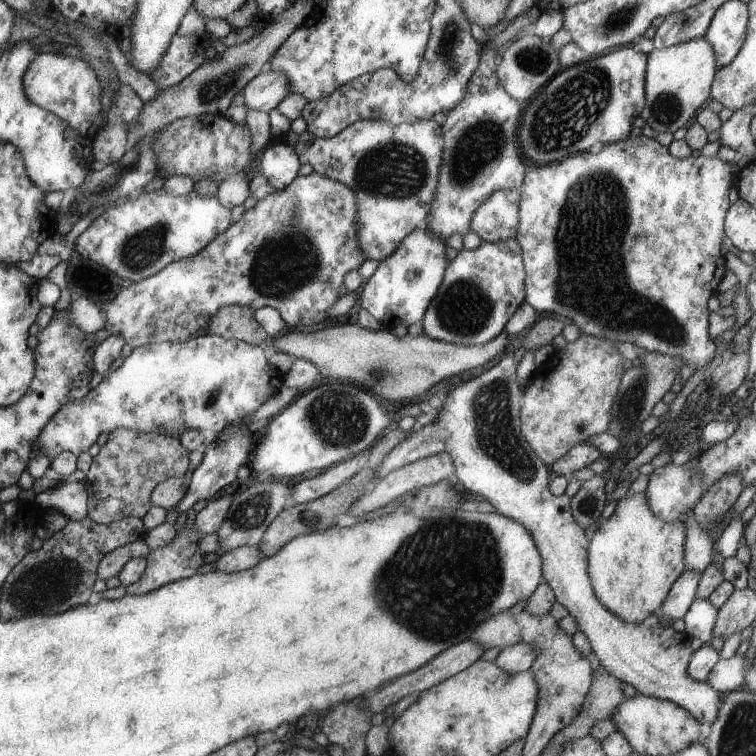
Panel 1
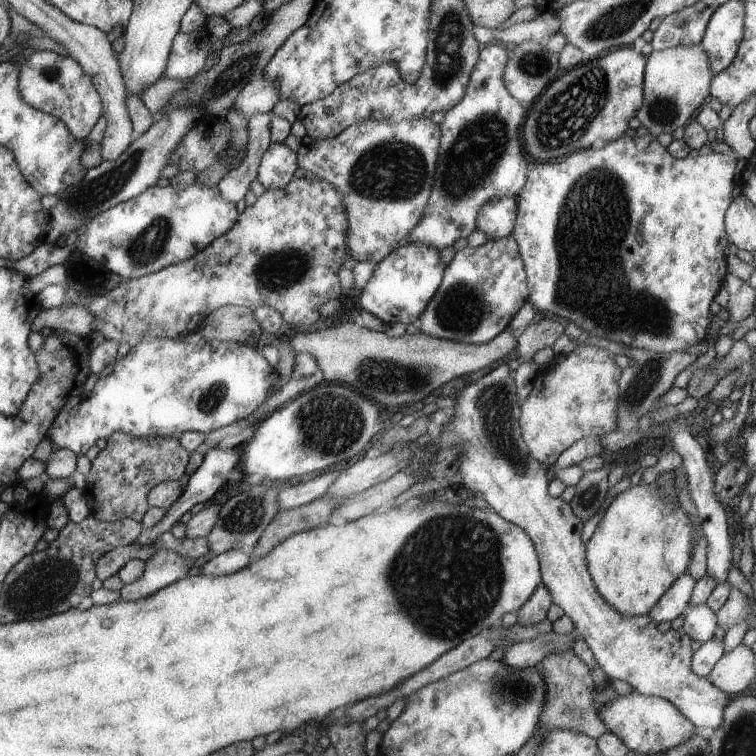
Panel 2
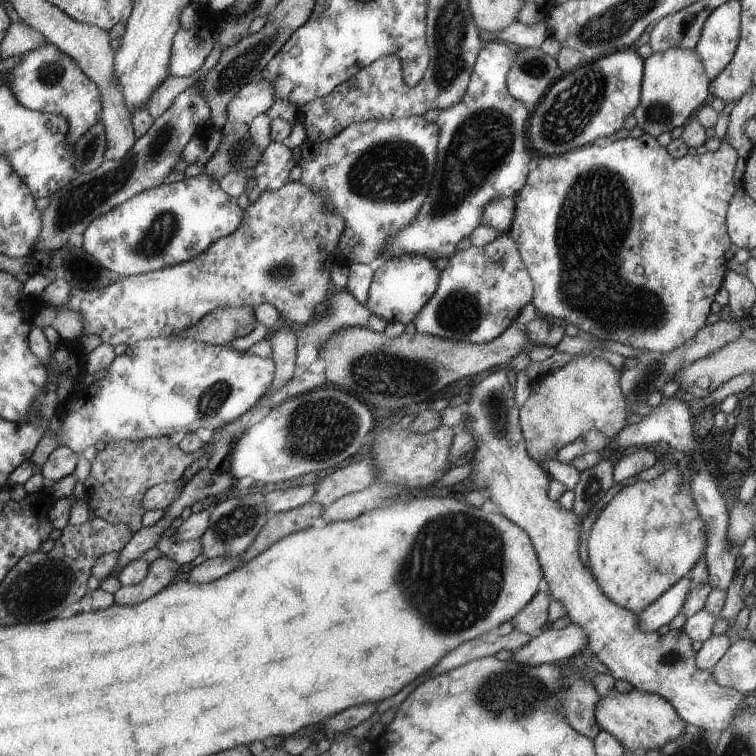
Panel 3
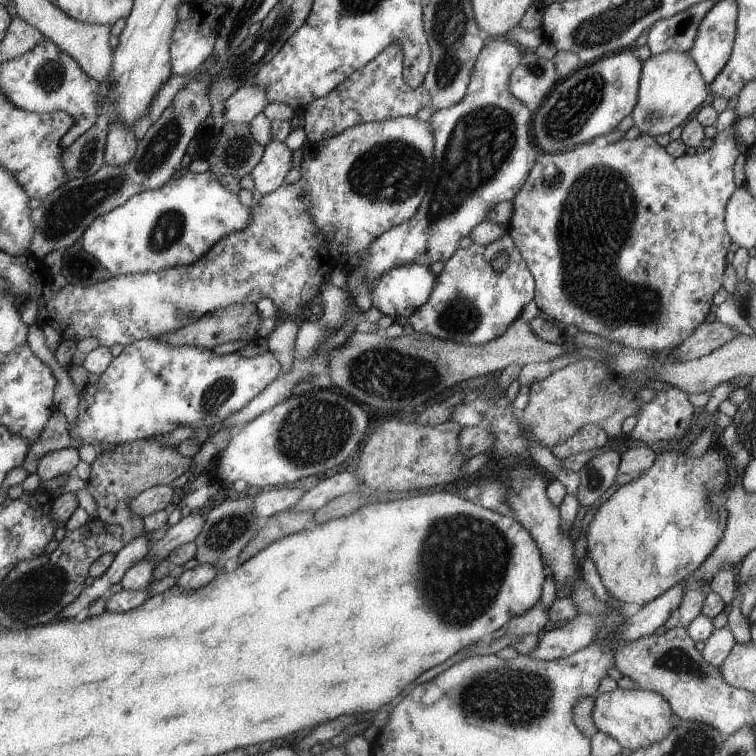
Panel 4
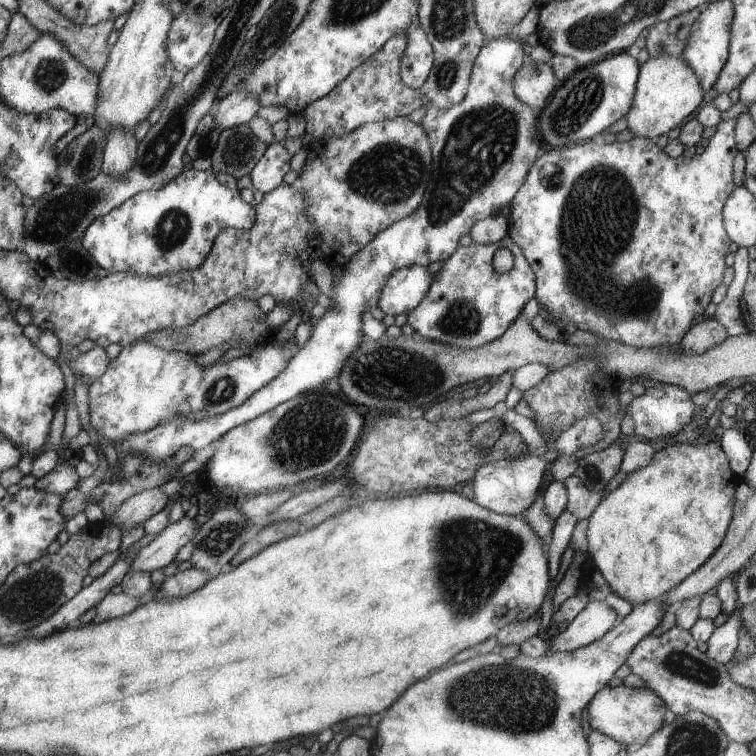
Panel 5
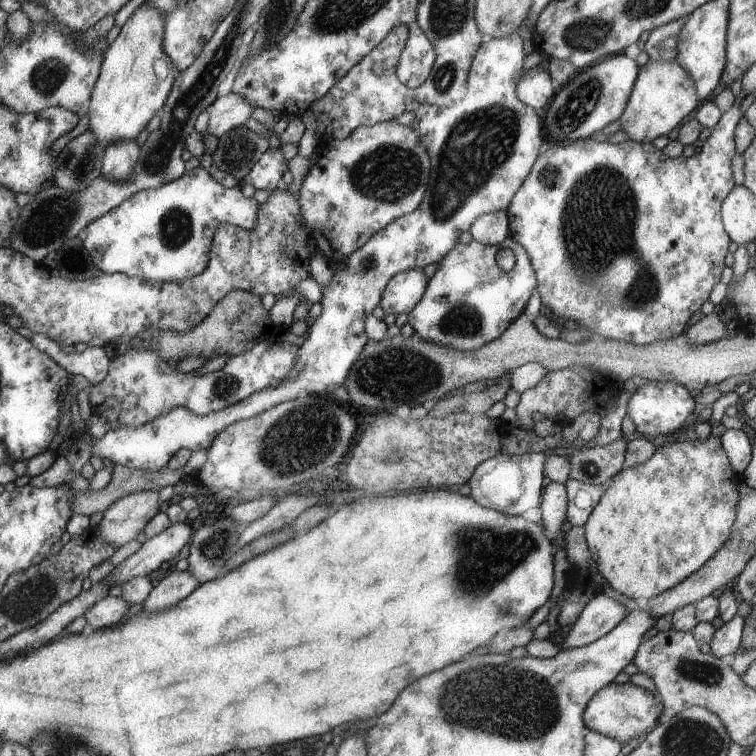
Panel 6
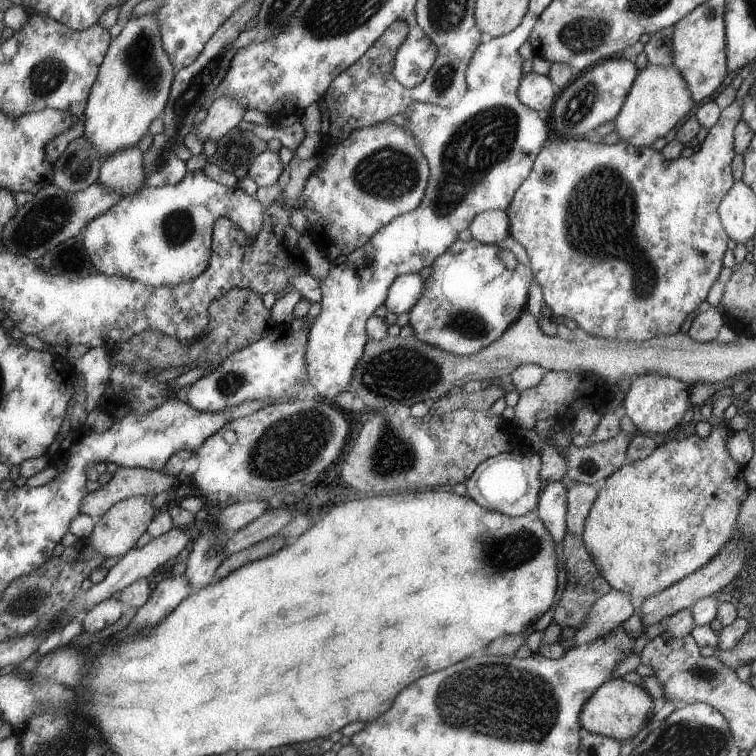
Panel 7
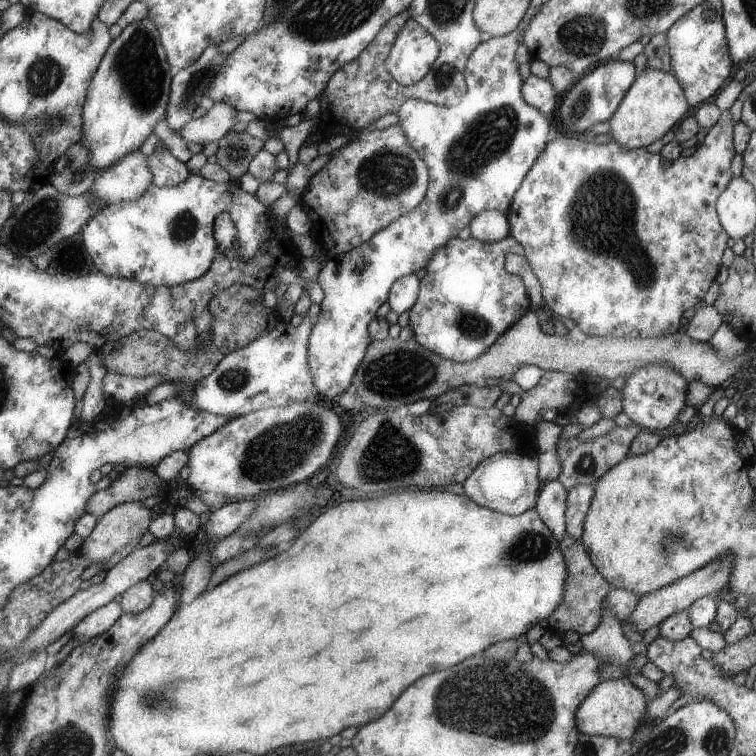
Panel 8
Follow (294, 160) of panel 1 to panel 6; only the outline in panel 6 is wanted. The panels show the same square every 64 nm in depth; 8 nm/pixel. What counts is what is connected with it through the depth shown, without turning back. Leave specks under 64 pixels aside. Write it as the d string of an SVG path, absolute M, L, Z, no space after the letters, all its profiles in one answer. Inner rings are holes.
M271 146L254 163L245 177L246 183L252 184L256 190L274 191L288 167L288 160L284 158L281 148Z

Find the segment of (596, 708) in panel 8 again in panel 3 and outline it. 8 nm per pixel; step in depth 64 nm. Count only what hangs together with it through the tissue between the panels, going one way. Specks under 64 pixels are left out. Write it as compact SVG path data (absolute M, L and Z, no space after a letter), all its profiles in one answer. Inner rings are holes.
M636 689L627 693L610 691L607 695L600 697L597 712L596 720L599 721L601 730L615 736L628 753L664 748L687 730L687 722L679 716L671 701L664 700L664 697L658 694L640 692Z

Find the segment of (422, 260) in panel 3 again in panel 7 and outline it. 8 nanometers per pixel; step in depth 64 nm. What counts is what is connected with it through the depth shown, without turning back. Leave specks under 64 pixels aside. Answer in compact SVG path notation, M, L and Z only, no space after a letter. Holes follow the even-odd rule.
M408 273L400 275L391 284L387 292L387 300L384 306L388 313L395 315L409 310L420 300L420 295L424 290L424 282L420 273Z

